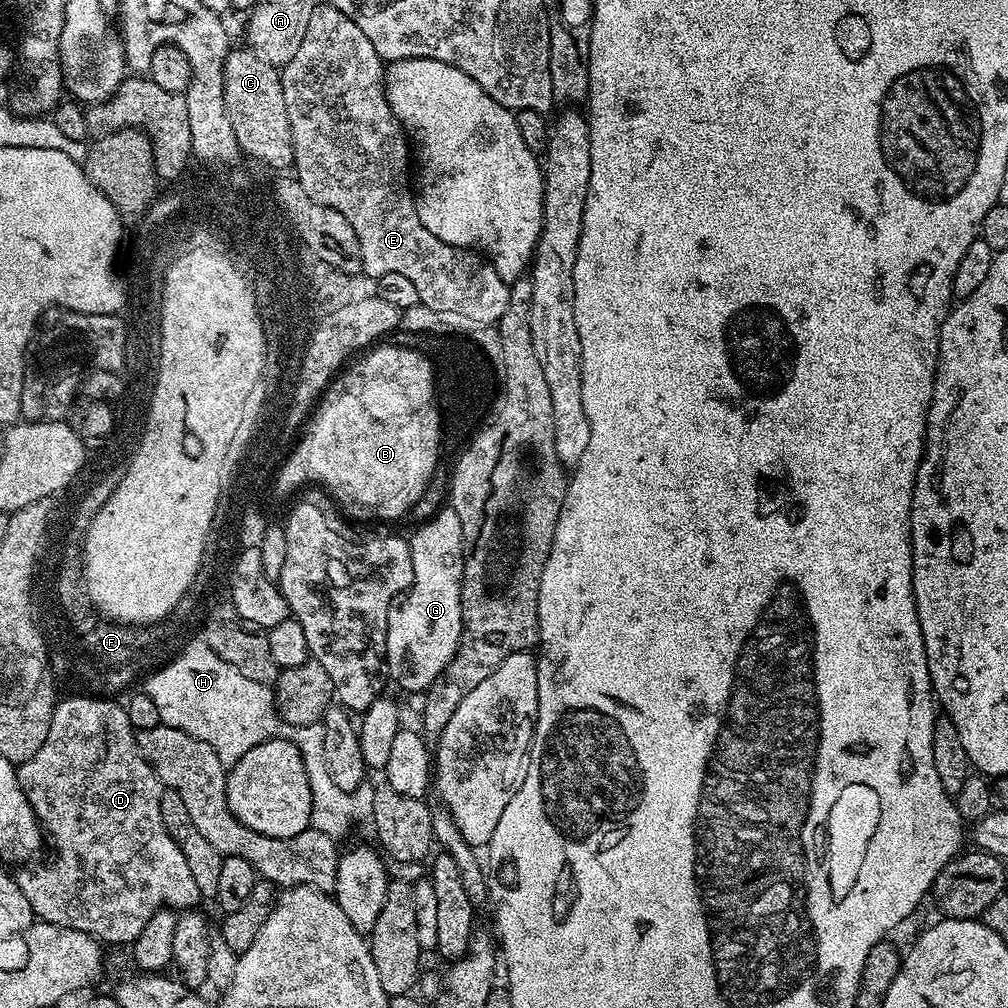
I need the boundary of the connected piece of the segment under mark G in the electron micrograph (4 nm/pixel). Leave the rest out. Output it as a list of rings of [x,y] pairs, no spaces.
[[[445,506],[423,521],[420,528],[410,536],[410,562],[412,563],[412,584],[407,592],[393,603],[388,615],[386,630],[386,654],[388,655],[388,670],[391,683],[404,688],[405,693],[423,692],[427,690],[446,670],[446,666],[456,657],[456,648],[460,645],[462,634],[462,605],[460,605],[460,583],[464,577],[464,535],[462,534],[462,518],[450,506]]]

